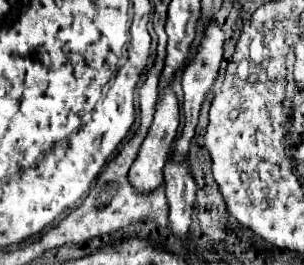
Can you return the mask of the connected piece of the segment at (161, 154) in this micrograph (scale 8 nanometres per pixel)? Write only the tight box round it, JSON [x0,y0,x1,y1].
[128,87,180,195]

